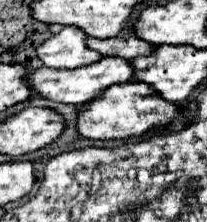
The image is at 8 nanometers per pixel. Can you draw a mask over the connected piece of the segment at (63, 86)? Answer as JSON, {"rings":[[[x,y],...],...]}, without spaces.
{"rings":[[[102,58],[90,66],[82,66],[76,70],[54,70],[54,68],[38,68],[30,72],[28,84],[36,90],[38,96],[56,100],[56,102],[66,102],[66,104],[76,104],[84,106],[92,102],[96,96],[102,96],[112,84],[122,84],[122,82],[132,82],[134,80],[134,68],[128,60],[124,58]]]}

